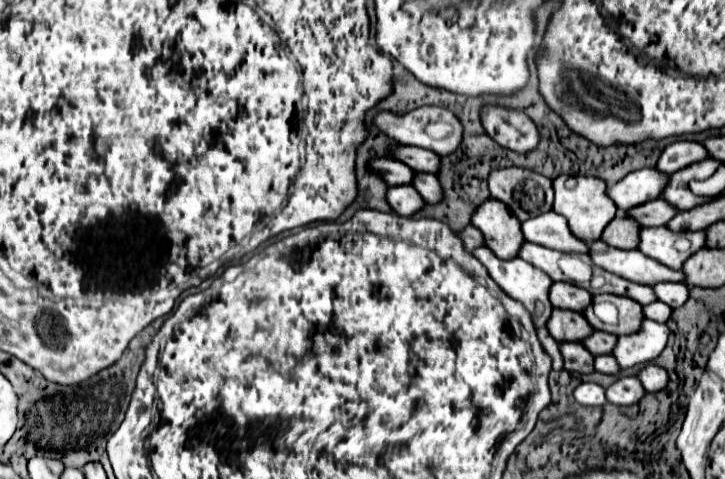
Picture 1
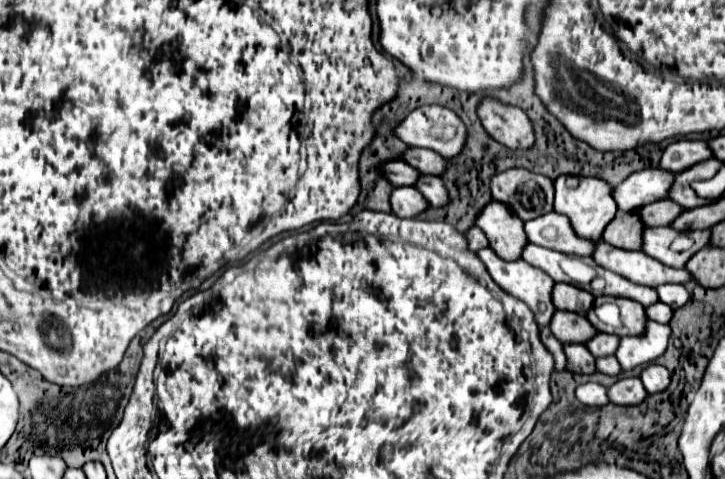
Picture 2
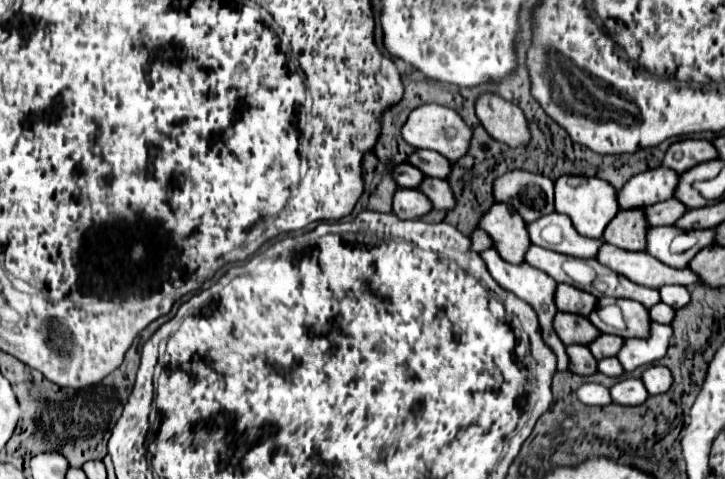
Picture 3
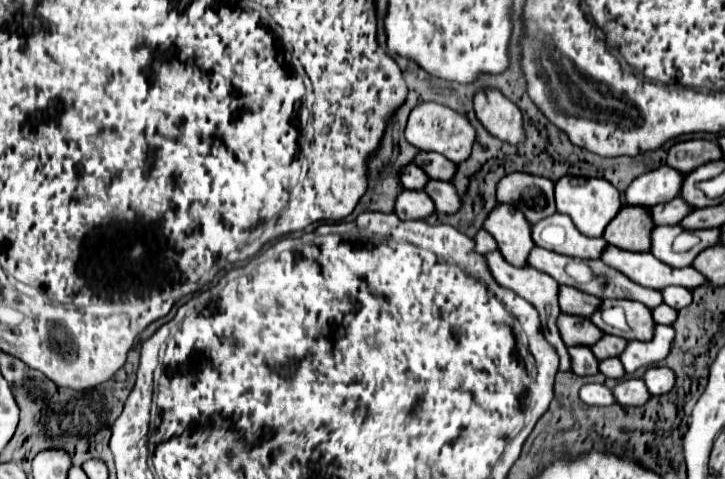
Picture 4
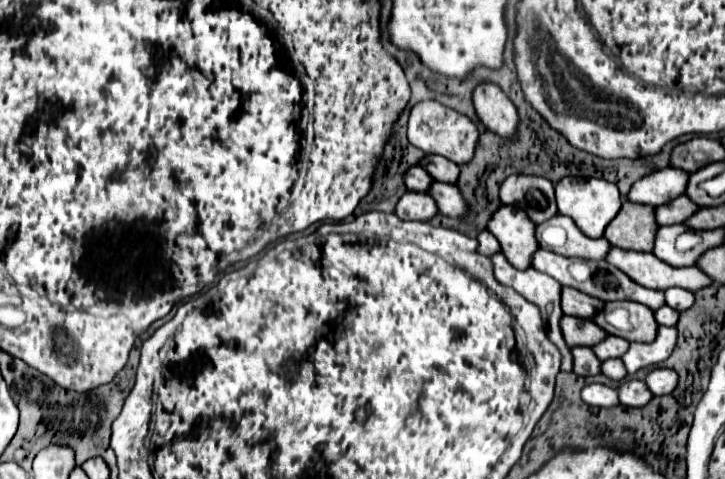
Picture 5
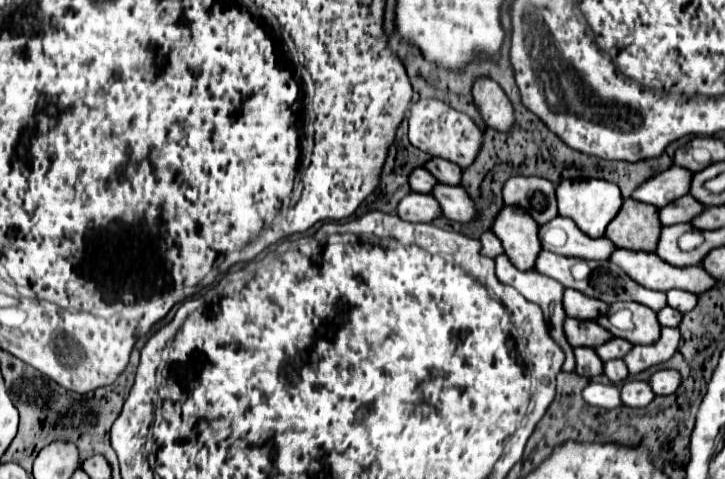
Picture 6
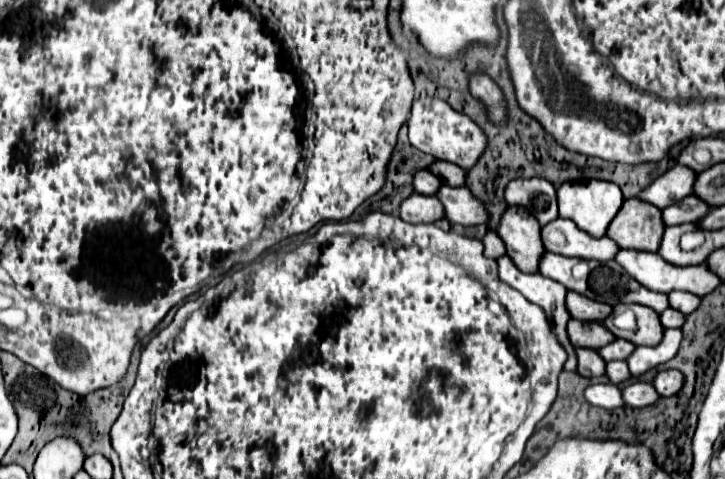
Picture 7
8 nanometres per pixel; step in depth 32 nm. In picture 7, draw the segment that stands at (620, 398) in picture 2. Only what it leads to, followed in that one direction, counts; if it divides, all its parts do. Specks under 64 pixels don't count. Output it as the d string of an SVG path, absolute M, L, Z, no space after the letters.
M634 382L630 386L624 388L624 400L628 406L632 408L644 408L644 406L652 406L660 394L656 392L656 388L652 388L652 384L646 382Z

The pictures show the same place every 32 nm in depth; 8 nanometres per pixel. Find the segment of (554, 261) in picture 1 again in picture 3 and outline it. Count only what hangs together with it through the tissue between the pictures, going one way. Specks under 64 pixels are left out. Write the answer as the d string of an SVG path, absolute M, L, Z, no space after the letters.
M530 246L530 250L526 252L526 262L542 272L546 272L548 276L552 276L558 284L576 284L564 270L562 270L562 262L566 260L566 256L558 254L558 252L552 252L552 250L546 250L546 248L540 248L540 246Z

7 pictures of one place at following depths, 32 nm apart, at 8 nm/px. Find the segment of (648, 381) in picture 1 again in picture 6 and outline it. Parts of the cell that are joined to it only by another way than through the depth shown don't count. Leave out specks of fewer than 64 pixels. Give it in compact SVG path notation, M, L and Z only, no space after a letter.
M658 370L650 378L650 386L658 396L674 394L680 386L680 372L678 370Z

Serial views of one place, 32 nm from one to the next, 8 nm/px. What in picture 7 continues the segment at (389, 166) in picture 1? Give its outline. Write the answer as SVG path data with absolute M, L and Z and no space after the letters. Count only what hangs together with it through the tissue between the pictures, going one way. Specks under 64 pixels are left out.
M422 170L422 172L418 172L418 174L414 176L414 188L416 188L418 194L428 194L428 196L432 196L432 194L436 194L436 188L440 188L440 184L442 184L442 180L436 178L436 176L434 176L432 172L428 172L428 170Z

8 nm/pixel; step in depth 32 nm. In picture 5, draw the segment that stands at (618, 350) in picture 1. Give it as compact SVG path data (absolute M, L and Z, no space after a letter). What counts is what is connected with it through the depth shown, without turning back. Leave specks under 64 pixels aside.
M660 326L658 328L658 336L654 342L650 344L636 344L632 342L628 352L624 354L624 364L628 368L628 374L636 374L640 368L648 368L654 364L664 362L674 346L676 346L676 338L678 338L678 330L676 328L668 328L668 326Z

